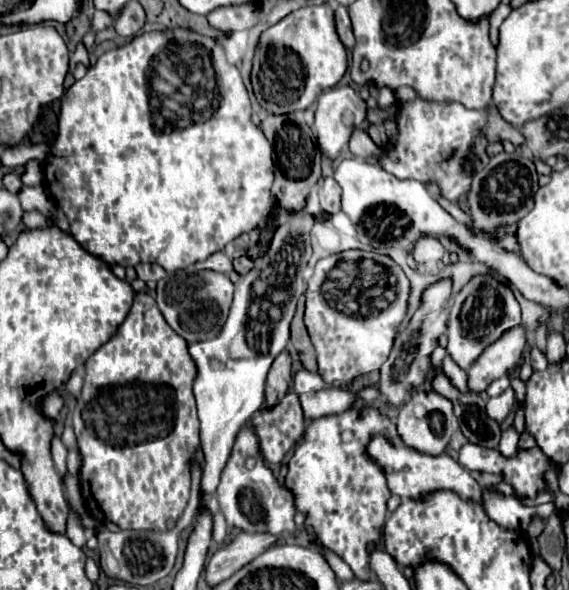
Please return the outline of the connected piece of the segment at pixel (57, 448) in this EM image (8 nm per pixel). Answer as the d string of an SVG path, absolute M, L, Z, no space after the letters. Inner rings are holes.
M58 435L52 437L50 451L52 451L52 459L54 459L54 465L56 465L56 471L58 471L60 475L64 475L64 473L66 473L66 451L68 451L68 449L64 447L64 443L60 441Z

